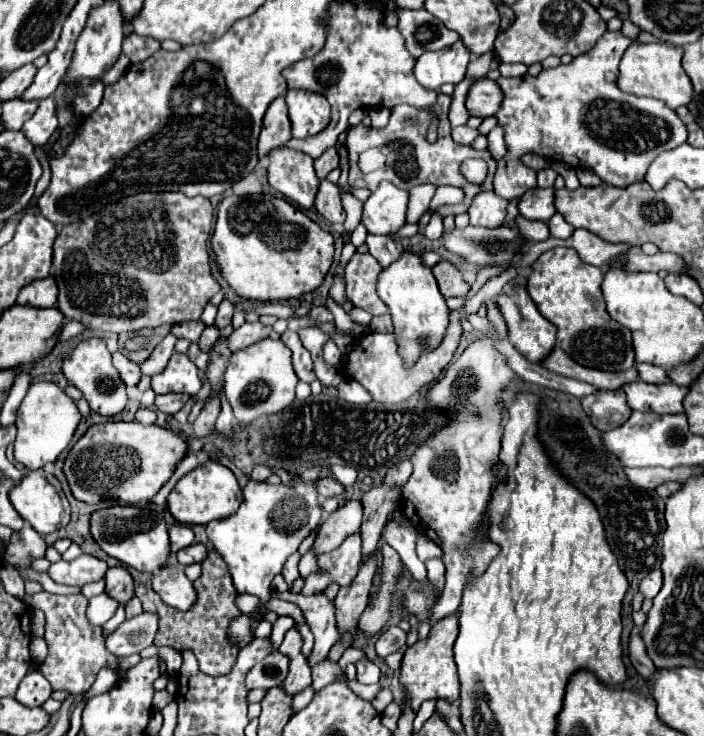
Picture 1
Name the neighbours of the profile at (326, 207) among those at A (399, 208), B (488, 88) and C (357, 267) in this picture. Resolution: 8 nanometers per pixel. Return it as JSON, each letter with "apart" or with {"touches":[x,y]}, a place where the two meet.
{"A":"apart","B":"apart","C":"apart"}

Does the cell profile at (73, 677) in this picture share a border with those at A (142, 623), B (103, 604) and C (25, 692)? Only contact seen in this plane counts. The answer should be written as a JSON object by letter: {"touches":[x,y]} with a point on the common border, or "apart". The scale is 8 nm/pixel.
{"A":{"touches":[108,650]},"B":{"touches":[88,618]},"C":{"touches":[46,679]}}

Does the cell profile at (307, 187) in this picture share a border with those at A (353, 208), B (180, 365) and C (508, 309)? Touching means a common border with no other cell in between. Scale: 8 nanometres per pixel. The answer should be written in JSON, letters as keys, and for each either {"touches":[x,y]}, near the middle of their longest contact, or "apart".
{"A":"apart","B":"apart","C":"apart"}

